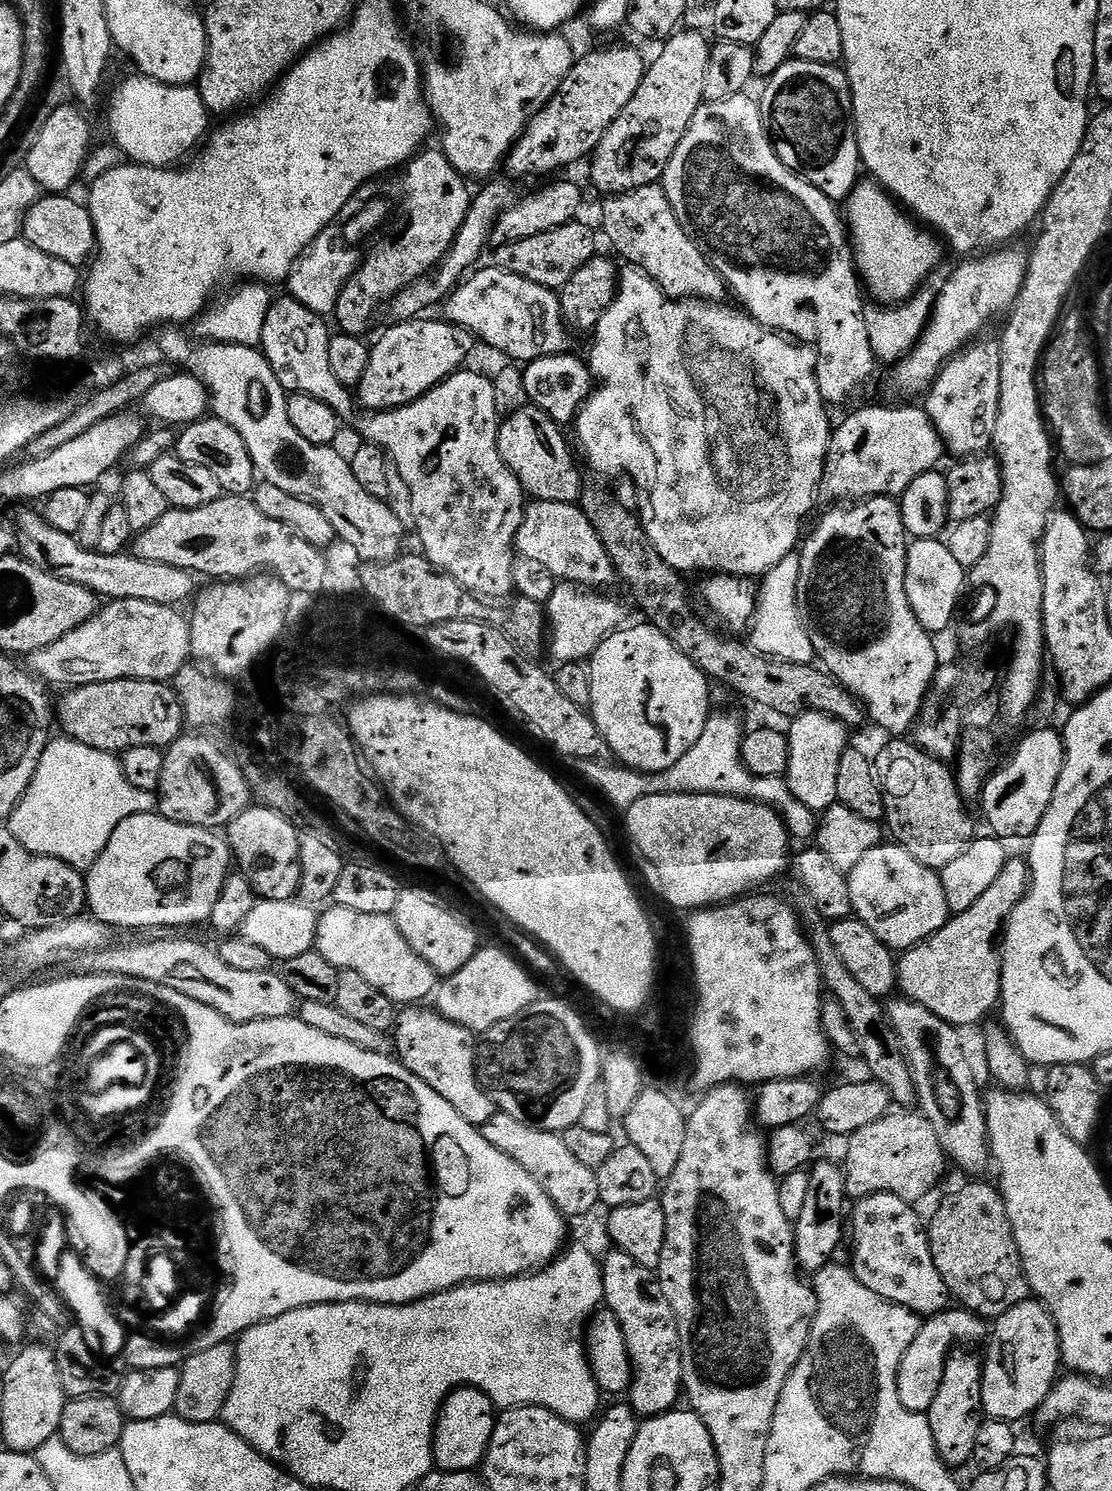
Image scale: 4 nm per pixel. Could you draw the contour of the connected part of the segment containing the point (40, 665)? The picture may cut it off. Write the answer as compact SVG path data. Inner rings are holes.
M109 600L89 620L82 622L70 634L58 638L50 646L31 653L26 664L45 684L68 684L69 689L90 686L98 682L115 680L158 680L171 681L180 673L192 656L190 646L190 624L173 605L141 600Z

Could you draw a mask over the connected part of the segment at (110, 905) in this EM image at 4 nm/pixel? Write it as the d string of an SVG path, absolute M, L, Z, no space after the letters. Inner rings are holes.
M155 811L143 812L137 816L131 816L130 818L126 818L126 822L122 822L118 826L118 830L114 830L114 834L110 834L110 842L106 842L106 846L102 850L100 857L93 862L91 868L87 869L87 911L95 919L107 924L113 930L119 930L119 928L172 928L168 930L178 930L174 928L188 928L191 924L207 925L214 914L214 902L218 902L218 898L224 889L224 884L230 875L228 864L230 868L233 860L234 857L228 847L227 839L223 835L217 834L213 829L170 822L165 816L161 816Z

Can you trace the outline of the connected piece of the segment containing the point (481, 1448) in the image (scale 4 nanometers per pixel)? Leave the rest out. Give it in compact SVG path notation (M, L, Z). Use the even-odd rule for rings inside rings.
M457 1388L444 1399L444 1407L436 1417L436 1439L432 1441L434 1464L441 1472L470 1472L479 1469L488 1453L490 1438L494 1434L494 1426L498 1409L487 1394L476 1388Z

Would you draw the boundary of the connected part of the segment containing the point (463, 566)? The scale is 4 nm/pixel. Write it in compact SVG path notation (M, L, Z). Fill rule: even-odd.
M461 370L453 372L447 380L436 385L422 398L415 400L413 404L407 404L401 408L393 408L391 412L374 412L365 415L365 420L360 424L360 432L364 435L363 439L370 444L376 444L384 449L390 457L391 463L398 466L398 474L406 482L410 490L410 499L414 502L414 529L415 535L420 535L420 544L424 559L429 560L435 568L440 569L448 576L453 576L462 586L466 586L470 591L478 596L483 596L489 600L507 601L514 592L514 578L512 577L512 567L518 559L515 549L516 535L522 526L522 518L526 507L526 493L523 486L518 482L518 478L502 462L500 451L498 450L498 434L502 417L498 409L494 406L494 386L489 377L484 377L480 372L468 372Z

